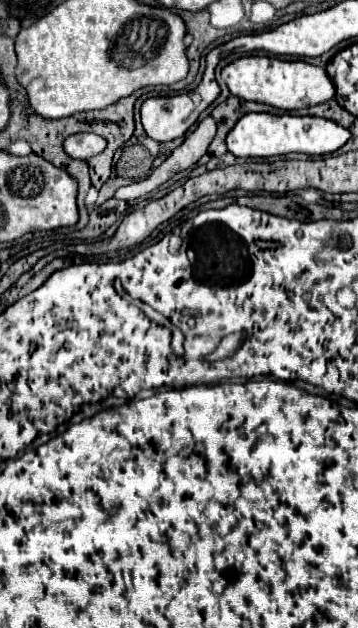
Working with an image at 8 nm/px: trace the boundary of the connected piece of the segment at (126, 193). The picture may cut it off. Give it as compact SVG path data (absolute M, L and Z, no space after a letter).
M206 117L196 131L192 131L190 135L186 135L184 143L172 151L172 155L152 171L152 175L148 175L144 181L138 183L130 183L124 185L116 191L116 199L136 199L136 197L144 197L150 191L154 191L156 187L160 187L162 183L166 183L172 175L190 169L198 163L200 157L206 155L208 145L212 143L212 139L216 137L216 121L212 117Z

